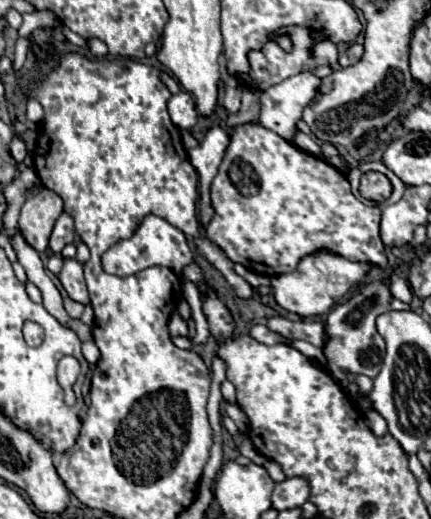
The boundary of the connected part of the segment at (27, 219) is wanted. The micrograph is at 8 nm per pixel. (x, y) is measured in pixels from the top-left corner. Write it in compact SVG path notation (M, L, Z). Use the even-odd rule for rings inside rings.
M43 188L41 192L31 194L21 206L19 230L23 238L37 252L43 252L47 250L53 224L61 214L63 214L63 200L55 192Z

